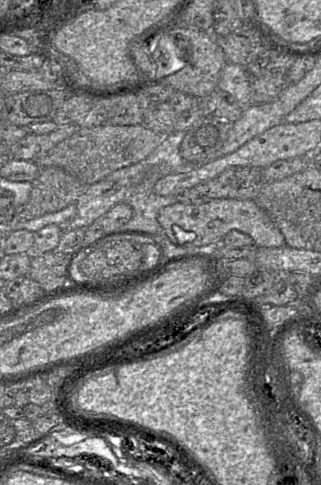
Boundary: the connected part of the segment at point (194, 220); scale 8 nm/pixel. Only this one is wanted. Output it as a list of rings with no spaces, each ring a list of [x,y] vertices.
[[[213,199],[202,204],[176,202],[159,210],[157,218],[163,234],[175,245],[193,249],[219,246],[231,231],[249,235],[257,248],[285,246],[285,238],[268,214],[255,200]]]

